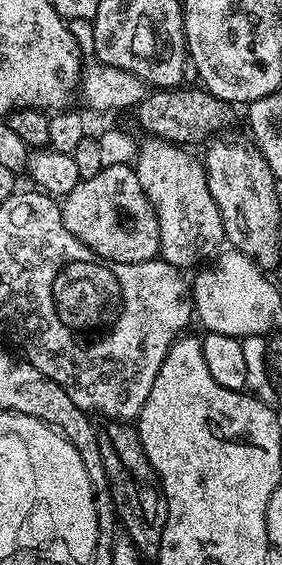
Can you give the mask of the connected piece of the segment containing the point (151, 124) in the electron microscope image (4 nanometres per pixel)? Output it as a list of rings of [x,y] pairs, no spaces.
[[[162,87],[157,91],[147,92],[146,98],[136,106],[138,121],[147,129],[147,134],[190,147],[193,141],[205,142],[211,135],[225,130],[222,128],[226,125],[227,102],[216,99],[211,93],[207,93],[205,88],[186,88]]]

